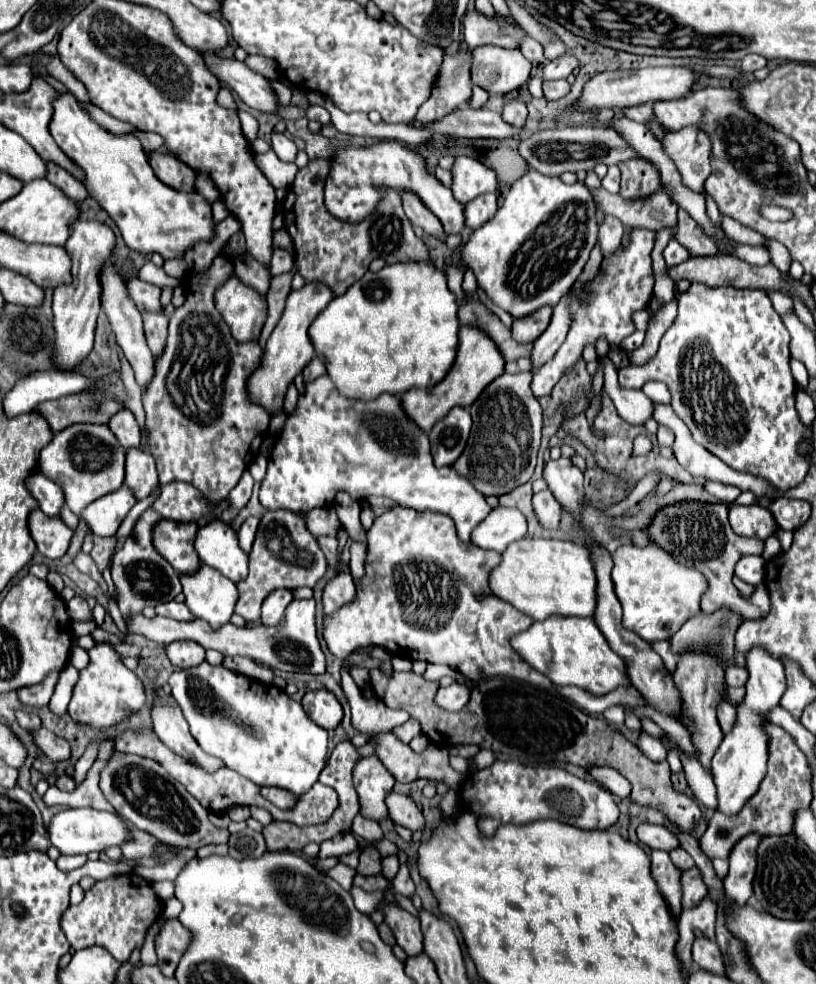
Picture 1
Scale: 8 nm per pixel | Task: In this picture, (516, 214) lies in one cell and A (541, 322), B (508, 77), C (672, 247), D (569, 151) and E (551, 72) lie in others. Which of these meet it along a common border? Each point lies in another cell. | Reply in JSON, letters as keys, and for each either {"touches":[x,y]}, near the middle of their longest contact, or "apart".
{"A":{"touches":[533,312]},"B":"apart","C":"apart","D":{"touches":[542,173]},"E":"apart"}

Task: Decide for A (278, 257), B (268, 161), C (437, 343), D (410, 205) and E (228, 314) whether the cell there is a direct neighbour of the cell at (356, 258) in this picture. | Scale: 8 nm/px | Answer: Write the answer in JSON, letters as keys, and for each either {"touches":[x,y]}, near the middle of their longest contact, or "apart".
{"A":{"touches":[287,270]},"B":{"touches":[293,180]},"C":{"touches":[410,262]},"D":{"touches":[404,211]},"E":{"touches":[266,317]}}

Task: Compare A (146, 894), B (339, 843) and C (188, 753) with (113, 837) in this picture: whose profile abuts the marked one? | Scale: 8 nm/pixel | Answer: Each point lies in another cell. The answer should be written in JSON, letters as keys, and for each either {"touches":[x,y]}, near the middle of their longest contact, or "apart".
{"A":"apart","B":"apart","C":"apart"}

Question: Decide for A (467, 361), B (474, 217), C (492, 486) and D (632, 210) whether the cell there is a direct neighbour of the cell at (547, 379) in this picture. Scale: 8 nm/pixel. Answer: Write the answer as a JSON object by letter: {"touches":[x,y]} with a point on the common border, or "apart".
{"A":"apart","B":"apart","C":{"touches":[531,388]},"D":{"touches":[644,228]}}

